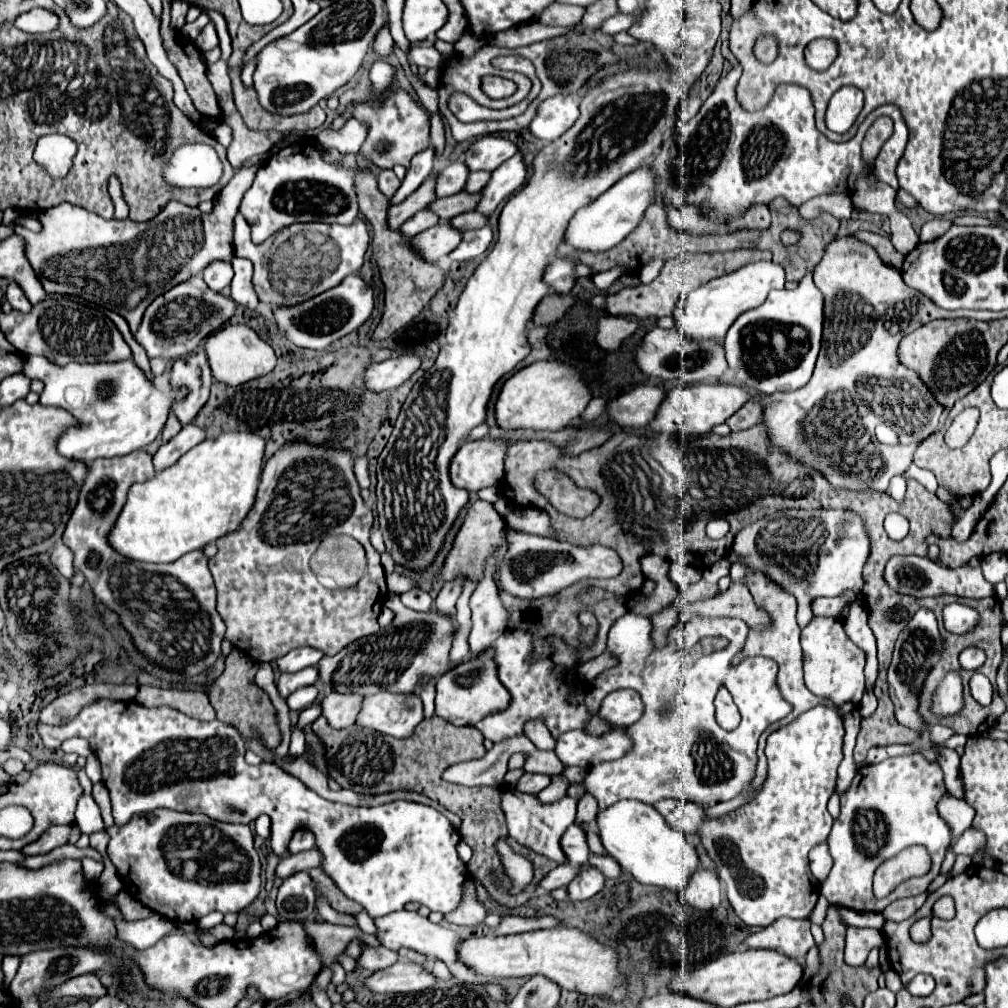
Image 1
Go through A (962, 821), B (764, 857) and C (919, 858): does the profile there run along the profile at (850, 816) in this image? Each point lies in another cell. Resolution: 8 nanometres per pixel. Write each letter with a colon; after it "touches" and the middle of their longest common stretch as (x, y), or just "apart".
A: touches (943, 818)
B: touches (830, 830)
C: touches (892, 857)

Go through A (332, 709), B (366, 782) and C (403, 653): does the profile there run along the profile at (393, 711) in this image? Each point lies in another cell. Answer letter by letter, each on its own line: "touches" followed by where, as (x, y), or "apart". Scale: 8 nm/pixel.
A: touches (359, 710)
B: touches (387, 734)
C: touches (390, 692)

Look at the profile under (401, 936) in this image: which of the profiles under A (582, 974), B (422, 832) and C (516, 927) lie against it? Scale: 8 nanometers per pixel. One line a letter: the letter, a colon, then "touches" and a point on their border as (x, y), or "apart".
A: touches (467, 965)
B: touches (388, 913)
C: apart

